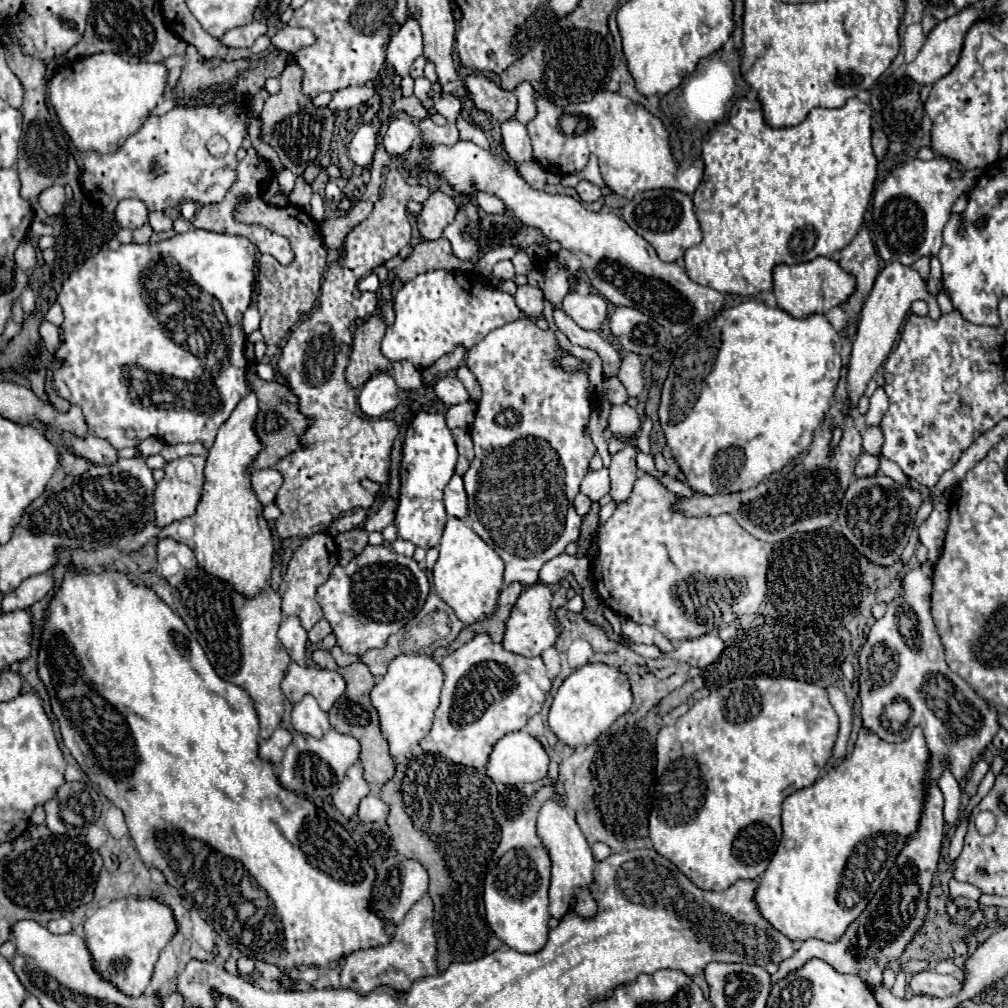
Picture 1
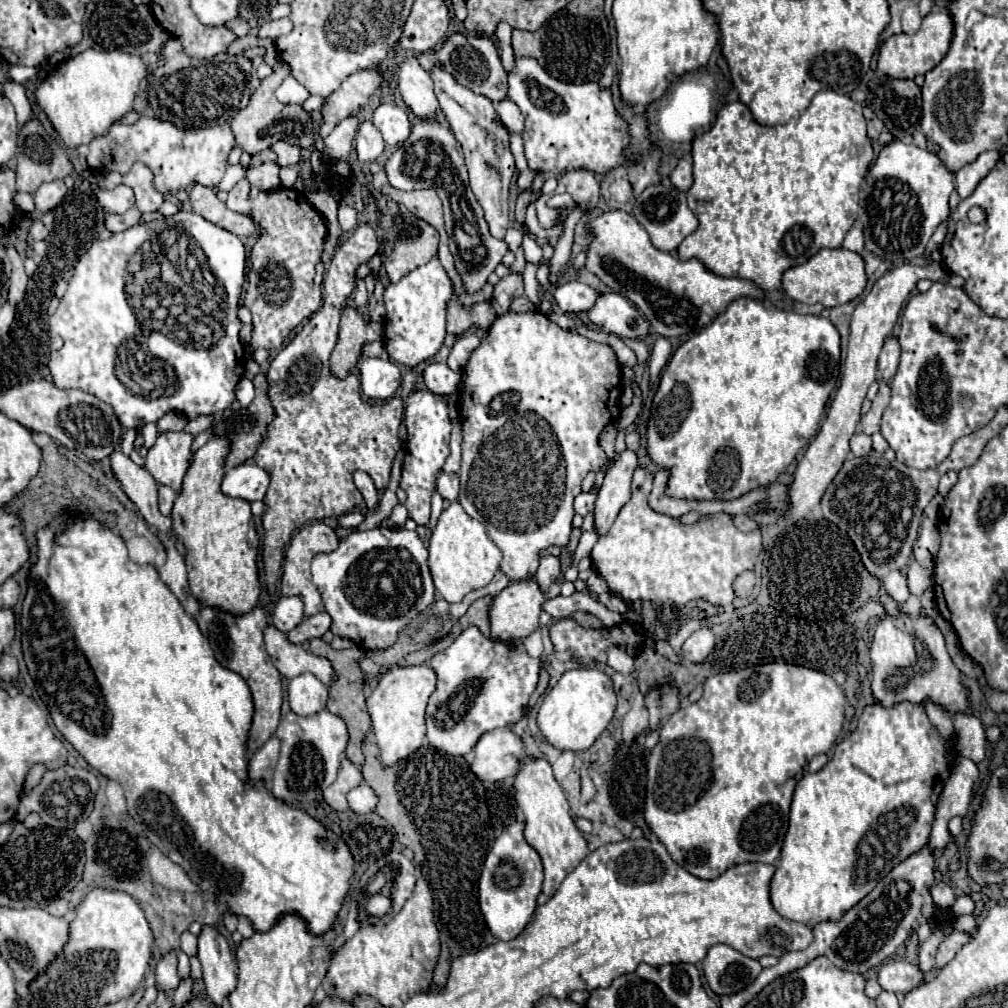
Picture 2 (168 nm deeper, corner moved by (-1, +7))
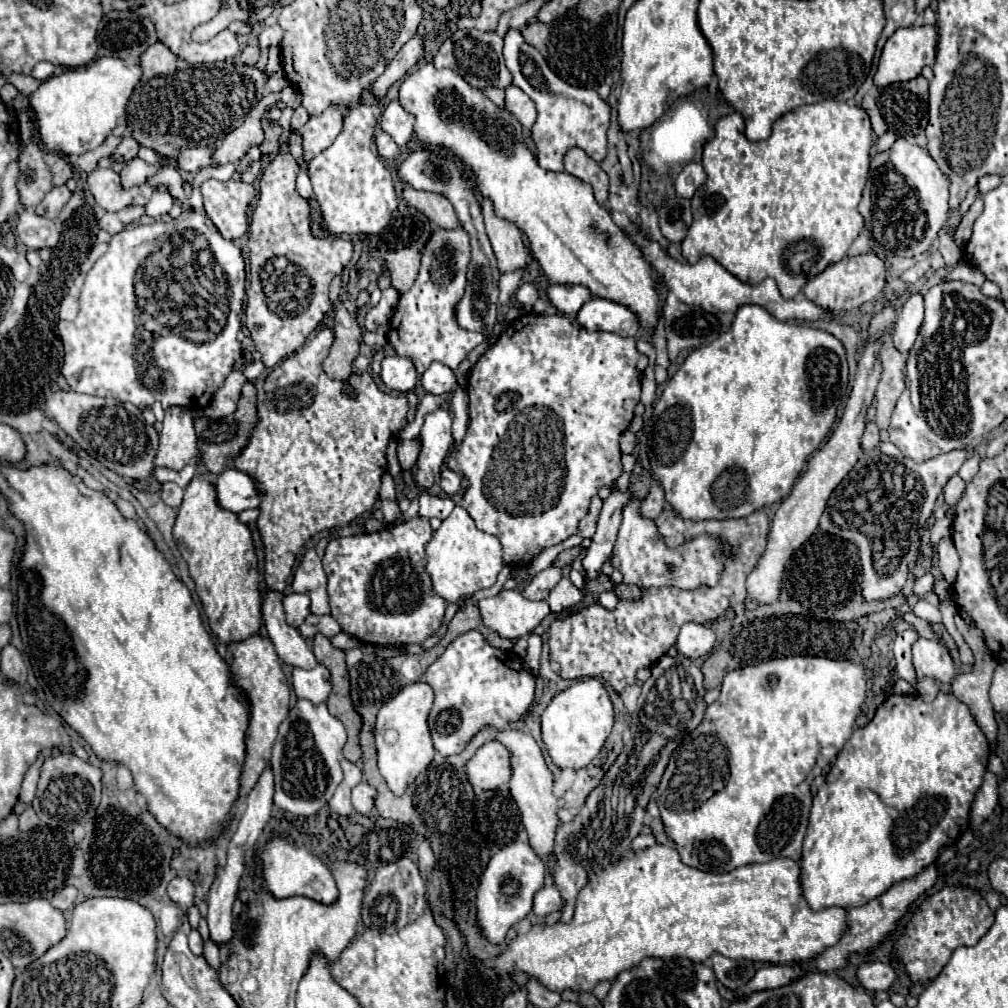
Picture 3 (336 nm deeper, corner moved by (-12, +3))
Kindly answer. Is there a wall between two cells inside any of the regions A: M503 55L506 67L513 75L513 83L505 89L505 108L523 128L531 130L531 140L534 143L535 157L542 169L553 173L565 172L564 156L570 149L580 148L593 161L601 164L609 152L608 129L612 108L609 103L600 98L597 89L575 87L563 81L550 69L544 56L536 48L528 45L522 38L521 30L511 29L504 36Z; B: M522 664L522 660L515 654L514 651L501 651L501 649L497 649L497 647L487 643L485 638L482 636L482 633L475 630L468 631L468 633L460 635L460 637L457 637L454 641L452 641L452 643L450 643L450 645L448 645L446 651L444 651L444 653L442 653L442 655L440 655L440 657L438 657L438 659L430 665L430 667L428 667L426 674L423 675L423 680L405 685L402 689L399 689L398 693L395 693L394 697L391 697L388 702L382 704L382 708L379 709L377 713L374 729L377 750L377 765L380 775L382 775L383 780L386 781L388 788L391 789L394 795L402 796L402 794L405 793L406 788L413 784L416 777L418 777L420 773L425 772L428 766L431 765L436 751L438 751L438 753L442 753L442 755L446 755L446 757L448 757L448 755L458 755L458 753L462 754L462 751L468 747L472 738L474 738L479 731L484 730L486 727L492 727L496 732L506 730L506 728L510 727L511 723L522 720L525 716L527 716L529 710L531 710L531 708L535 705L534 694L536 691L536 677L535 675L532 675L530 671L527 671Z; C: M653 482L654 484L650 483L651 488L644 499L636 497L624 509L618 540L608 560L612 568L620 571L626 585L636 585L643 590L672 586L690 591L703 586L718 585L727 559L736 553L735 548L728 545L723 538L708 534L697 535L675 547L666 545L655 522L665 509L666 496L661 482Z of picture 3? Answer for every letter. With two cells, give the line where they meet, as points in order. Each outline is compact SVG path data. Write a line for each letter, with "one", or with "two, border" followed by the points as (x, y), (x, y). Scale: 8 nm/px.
A: two, border (512, 85), (517, 86), (535, 107), (536, 115), (530, 127), (531, 129)
B: two, border (423, 680), (427, 682), (434, 693), (427, 724), (433, 746), (436, 750)
C: two, border (643, 499), (639, 510), (645, 516), (654, 520)

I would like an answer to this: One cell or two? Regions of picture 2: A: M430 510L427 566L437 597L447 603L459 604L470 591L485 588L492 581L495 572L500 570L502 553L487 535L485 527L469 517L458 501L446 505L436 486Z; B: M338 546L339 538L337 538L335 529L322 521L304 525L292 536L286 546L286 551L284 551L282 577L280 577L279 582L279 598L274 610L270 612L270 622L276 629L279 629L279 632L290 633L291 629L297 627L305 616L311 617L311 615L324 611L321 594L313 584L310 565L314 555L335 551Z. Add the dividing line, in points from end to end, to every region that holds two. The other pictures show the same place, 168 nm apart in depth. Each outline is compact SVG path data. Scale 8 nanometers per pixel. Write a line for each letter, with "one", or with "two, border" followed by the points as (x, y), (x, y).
A: two, border (445, 504), (435, 526), (429, 533)
B: two, border (279, 595), (295, 594), (298, 596), (303, 603), (303, 612), (306, 615)

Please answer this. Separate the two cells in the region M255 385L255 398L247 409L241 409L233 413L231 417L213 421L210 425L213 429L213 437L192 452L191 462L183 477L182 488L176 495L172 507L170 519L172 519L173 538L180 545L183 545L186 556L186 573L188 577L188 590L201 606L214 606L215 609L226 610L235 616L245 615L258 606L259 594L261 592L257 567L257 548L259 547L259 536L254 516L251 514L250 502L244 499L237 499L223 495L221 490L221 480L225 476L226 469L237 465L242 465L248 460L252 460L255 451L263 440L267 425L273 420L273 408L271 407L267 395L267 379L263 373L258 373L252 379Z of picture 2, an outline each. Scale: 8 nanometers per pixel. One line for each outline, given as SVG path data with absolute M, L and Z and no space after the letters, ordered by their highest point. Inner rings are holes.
M258 373L252 379L253 385L255 385L255 398L253 402L249 404L247 409L241 409L233 413L231 417L225 419L219 419L219 421L213 421L210 425L213 429L214 437L226 438L230 444L230 451L226 455L226 469L237 465L242 465L248 460L252 460L255 455L255 451L259 448L259 444L263 440L267 425L273 420L273 408L271 407L269 397L267 395L267 379L263 373Z
M212 437L192 452L191 462L183 477L182 488L176 495L172 507L170 519L172 519L173 538L183 545L186 556L186 573L188 577L188 590L201 606L214 606L215 609L226 610L235 616L245 615L258 606L259 594L261 592L257 567L257 548L259 547L259 536L254 516L251 514L250 502L223 495L221 480L226 472L226 455L230 451L228 439Z

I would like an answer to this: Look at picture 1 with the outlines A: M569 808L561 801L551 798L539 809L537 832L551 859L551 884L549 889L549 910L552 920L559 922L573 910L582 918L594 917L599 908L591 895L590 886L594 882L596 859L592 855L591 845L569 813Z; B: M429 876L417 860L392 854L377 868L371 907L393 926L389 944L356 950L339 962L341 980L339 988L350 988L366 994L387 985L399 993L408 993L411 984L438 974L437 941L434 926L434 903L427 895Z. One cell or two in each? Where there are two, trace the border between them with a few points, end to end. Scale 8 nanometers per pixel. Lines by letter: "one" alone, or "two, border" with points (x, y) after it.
A: one
B: two, border (426, 895), (406, 913), (402, 921), (393, 926)

